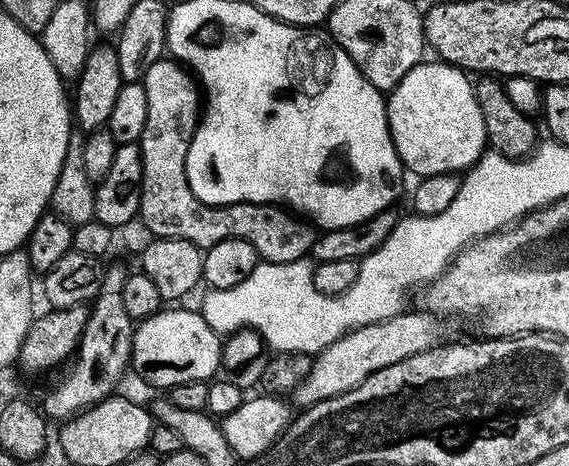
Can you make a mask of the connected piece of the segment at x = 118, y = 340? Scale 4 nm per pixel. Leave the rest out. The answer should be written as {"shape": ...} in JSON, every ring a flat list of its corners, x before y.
{"shape":[[118,264,105,269,98,295,89,305,90,317,78,340,77,353,65,365,61,373,63,376,55,382,54,388,48,389,46,397,40,401,43,413,51,421,69,420,85,408,99,404,117,389,114,387,117,386,118,379,131,367,130,355,136,324,128,318,128,309,124,307,124,298,120,294,124,291,127,275,127,269,122,269]]}

